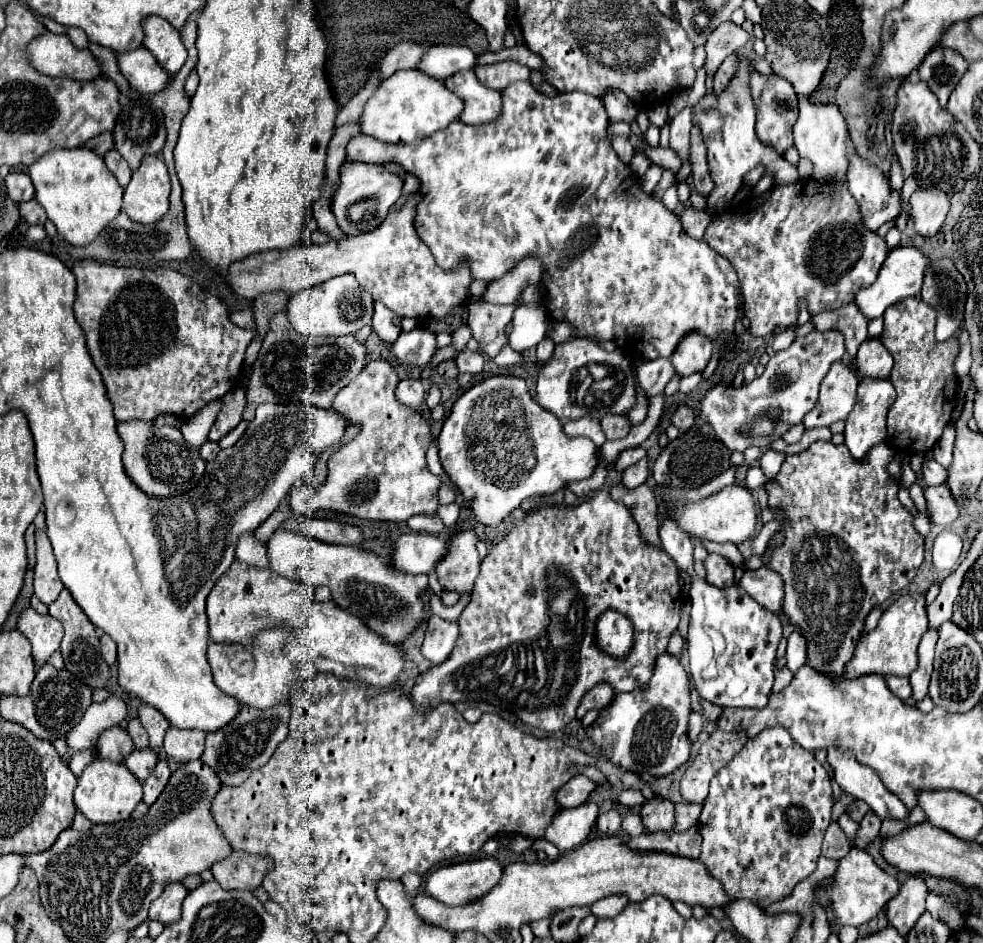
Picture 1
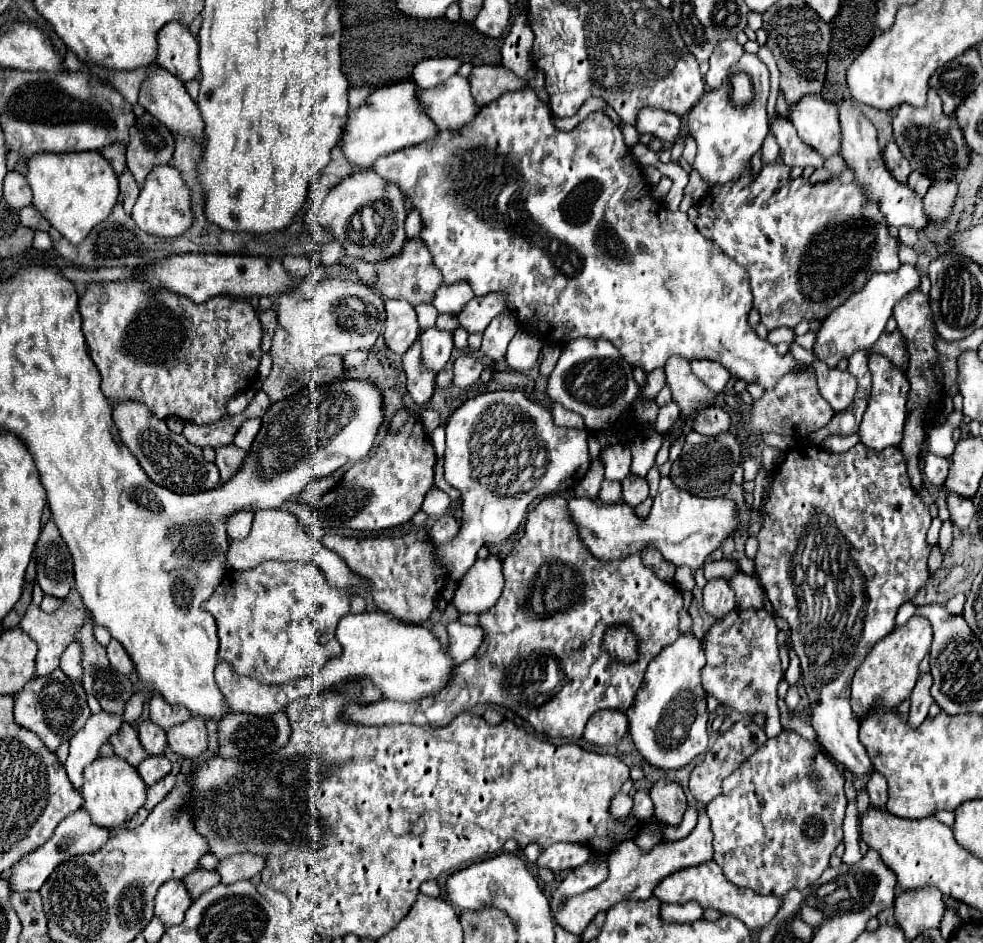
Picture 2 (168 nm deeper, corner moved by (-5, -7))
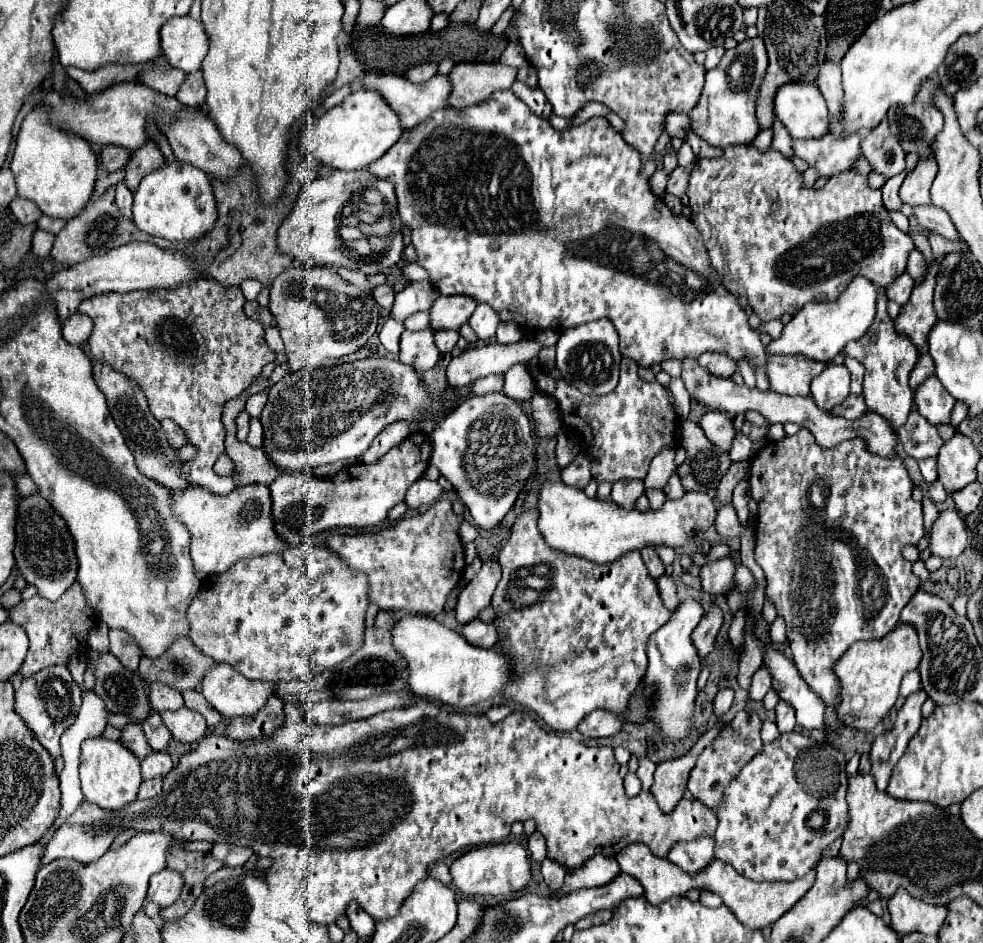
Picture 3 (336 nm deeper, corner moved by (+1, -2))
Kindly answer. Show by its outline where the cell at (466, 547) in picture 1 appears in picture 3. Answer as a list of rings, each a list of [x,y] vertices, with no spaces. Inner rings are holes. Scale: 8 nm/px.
[[[489,559],[483,563],[481,571],[465,585],[457,597],[455,615],[459,625],[465,625],[477,617],[477,613],[491,603],[491,595],[501,579],[501,567],[497,561]]]

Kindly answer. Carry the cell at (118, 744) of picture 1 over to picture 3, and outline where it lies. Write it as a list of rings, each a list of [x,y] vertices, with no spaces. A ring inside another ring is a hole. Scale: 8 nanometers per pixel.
[[[129,723],[125,729],[121,729],[121,739],[119,739],[135,757],[143,759],[147,757],[153,749],[147,745],[145,735],[137,723]]]

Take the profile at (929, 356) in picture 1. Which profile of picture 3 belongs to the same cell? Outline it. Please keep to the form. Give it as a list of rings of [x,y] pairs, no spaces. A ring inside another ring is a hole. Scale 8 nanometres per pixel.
[[[903,273],[901,277],[897,277],[897,281],[893,281],[893,285],[885,289],[885,295],[889,301],[895,301],[897,305],[905,305],[911,297],[913,287],[915,287],[915,281],[907,273]]]

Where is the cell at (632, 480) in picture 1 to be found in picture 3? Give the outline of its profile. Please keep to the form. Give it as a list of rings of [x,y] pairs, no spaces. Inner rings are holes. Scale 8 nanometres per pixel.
[[[619,479],[613,483],[611,501],[625,509],[633,509],[635,501],[643,495],[643,491],[645,491],[645,485],[641,479]]]

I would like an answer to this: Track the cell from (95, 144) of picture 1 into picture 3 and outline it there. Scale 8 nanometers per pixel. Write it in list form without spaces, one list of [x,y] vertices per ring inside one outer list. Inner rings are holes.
[[[105,145],[101,149],[101,165],[107,173],[115,173],[125,167],[125,161],[129,157],[129,151],[125,147],[115,147],[115,145]]]

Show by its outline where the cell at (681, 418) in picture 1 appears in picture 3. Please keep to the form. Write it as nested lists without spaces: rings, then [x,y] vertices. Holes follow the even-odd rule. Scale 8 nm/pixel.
[[[709,411],[709,413],[705,413],[701,417],[699,425],[705,431],[705,435],[709,437],[709,441],[717,443],[717,447],[721,447],[725,451],[731,449],[731,441],[733,441],[735,431],[733,431],[731,419],[725,413],[721,413],[721,411]]]

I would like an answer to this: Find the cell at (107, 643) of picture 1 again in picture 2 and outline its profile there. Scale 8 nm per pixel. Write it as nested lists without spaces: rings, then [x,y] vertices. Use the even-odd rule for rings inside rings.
[[[111,640],[111,642],[109,642],[109,646],[107,646],[107,656],[109,656],[111,666],[113,666],[115,670],[119,670],[121,674],[129,676],[129,674],[135,670],[135,666],[133,666],[127,650],[125,650],[117,640]]]

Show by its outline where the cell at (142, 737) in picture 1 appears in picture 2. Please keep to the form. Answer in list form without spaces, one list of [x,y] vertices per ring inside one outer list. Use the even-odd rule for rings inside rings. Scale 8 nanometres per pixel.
[[[145,720],[139,726],[139,740],[143,744],[143,748],[149,752],[149,756],[161,756],[167,748],[167,736],[165,730],[155,726],[153,722]]]

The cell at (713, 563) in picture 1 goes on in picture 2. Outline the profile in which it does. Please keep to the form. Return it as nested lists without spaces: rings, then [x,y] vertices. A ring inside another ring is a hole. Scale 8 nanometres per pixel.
[[[725,578],[707,582],[707,586],[703,588],[703,608],[717,620],[735,610],[735,594]]]

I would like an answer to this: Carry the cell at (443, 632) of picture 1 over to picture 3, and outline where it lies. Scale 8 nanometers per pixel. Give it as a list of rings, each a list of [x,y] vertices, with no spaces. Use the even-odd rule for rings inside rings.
[[[473,619],[465,625],[461,625],[459,633],[465,637],[465,641],[469,641],[471,645],[481,647],[481,649],[491,649],[499,639],[497,631],[495,631],[495,625],[493,623],[483,623],[479,619]]]

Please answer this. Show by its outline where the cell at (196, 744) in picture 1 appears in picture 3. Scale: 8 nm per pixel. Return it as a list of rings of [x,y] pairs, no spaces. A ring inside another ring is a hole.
[[[181,707],[179,711],[165,711],[161,715],[163,723],[167,725],[167,729],[171,731],[173,739],[179,743],[195,743],[201,737],[205,737],[207,731],[207,723],[203,719],[203,715],[199,715],[193,709]]]

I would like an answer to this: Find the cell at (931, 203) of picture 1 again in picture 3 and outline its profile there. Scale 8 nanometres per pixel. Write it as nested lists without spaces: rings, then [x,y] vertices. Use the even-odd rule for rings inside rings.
[[[935,159],[919,161],[915,171],[905,177],[905,181],[899,189],[901,201],[909,203],[909,205],[931,205],[929,189],[931,189],[931,183],[933,183],[935,175],[937,175]]]

